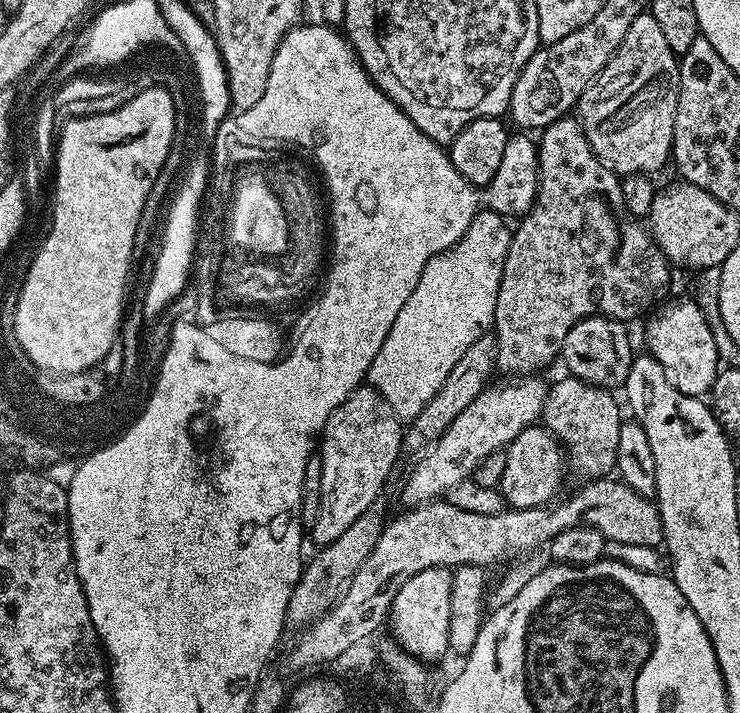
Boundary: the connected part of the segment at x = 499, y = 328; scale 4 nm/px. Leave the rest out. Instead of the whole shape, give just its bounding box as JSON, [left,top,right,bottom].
[493,118,673,377]

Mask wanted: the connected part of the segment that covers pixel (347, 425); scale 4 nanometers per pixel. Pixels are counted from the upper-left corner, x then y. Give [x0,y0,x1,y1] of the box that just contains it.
[310,386,402,546]

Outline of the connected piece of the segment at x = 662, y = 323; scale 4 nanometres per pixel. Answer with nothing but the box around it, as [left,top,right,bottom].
[646,299,718,396]

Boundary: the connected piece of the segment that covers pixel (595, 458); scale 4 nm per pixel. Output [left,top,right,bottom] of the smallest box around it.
[542,375,622,478]

